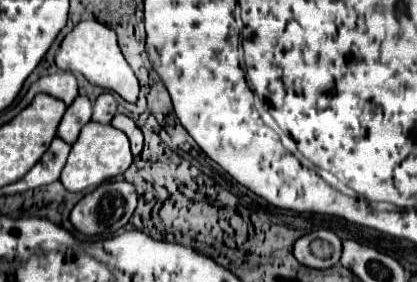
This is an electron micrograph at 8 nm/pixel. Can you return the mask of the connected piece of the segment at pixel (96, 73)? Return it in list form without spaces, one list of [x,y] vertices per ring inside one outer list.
[[[96,19],[82,21],[78,23],[62,41],[60,53],[56,55],[56,65],[64,71],[80,71],[92,85],[116,91],[124,101],[136,103],[138,99],[138,79],[134,71],[130,69],[128,61],[120,53],[118,41],[116,41],[116,31]]]

